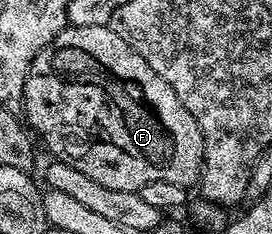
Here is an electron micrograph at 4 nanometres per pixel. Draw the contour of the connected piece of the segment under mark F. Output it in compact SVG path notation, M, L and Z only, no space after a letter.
M68 25L58 33L58 37L54 37L54 41L47 43L30 65L30 73L26 77L24 86L22 115L27 126L35 132L38 139L38 134L40 134L40 139L44 142L45 149L52 154L53 160L74 165L78 173L86 173L86 177L94 177L94 181L98 181L98 185L106 185L106 189L140 191L142 185L150 181L170 181L170 185L188 189L191 188L191 183L193 186L199 180L200 168L204 166L204 135L198 129L198 121L194 121L194 117L190 117L190 113L178 101L178 93L174 93L174 89L170 89L170 85L166 85L166 81L162 81L162 77L158 77L158 73L154 73L154 69L146 65L144 58L119 33L113 31L111 26L74 27Z

